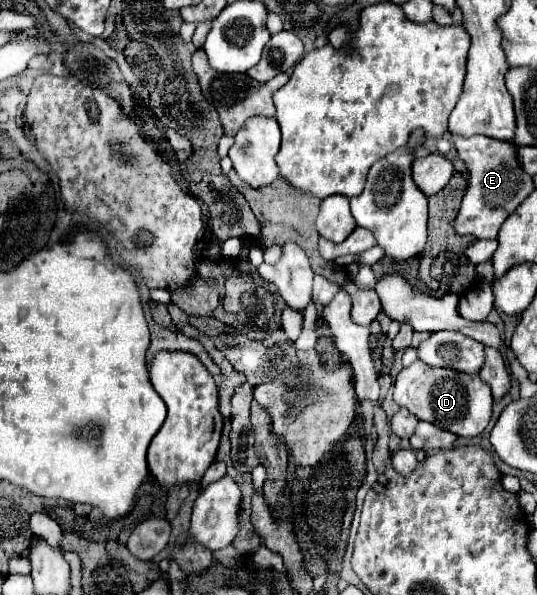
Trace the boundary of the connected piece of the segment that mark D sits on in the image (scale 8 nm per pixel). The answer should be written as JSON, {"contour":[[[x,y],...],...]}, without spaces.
{"contour":[[[415,360],[411,366],[403,368],[395,378],[395,392],[393,400],[407,408],[417,418],[435,424],[447,432],[453,432],[461,438],[475,438],[479,436],[489,418],[491,418],[491,390],[479,376],[469,376],[463,372],[455,372],[449,368],[435,368],[425,366],[425,362]]]}

